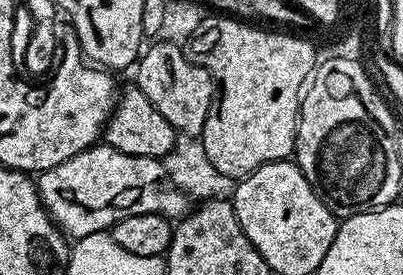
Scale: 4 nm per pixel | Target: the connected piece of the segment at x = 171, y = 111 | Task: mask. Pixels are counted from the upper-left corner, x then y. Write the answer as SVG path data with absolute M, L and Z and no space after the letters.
M160 42L149 43L147 47L143 49L142 55L139 57L138 63L135 65L135 87L140 88L142 94L146 94L146 98L150 98L154 110L158 110L158 114L162 114L162 118L166 118L166 122L170 122L170 126L174 126L174 130L181 137L203 137L206 118L210 114L212 101L214 99L214 81L212 76L203 66L201 66L201 64L195 64L181 45L179 48L176 44L156 43Z

